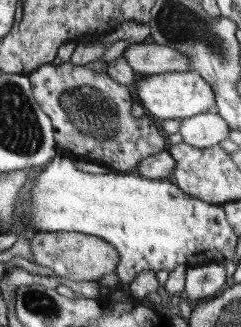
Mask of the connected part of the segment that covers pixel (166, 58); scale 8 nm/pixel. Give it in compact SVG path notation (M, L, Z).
M132 44L122 52L122 58L136 74L164 74L164 72L190 72L188 56L158 44Z

